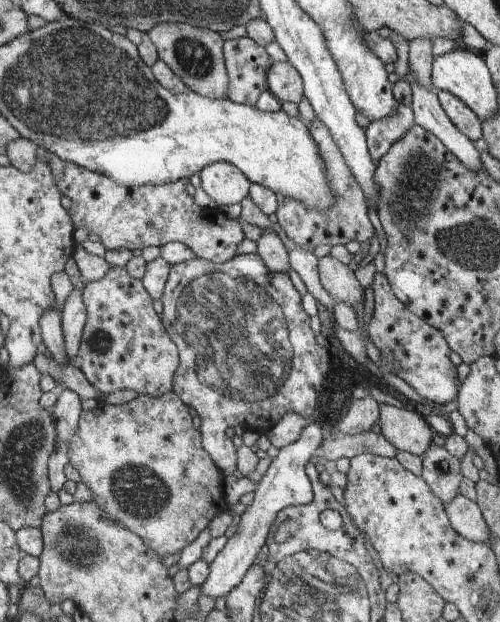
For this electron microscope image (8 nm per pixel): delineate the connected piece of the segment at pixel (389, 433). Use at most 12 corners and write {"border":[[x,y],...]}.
{"border":[[379,405],[381,434],[420,456],[432,427],[420,411]]}

